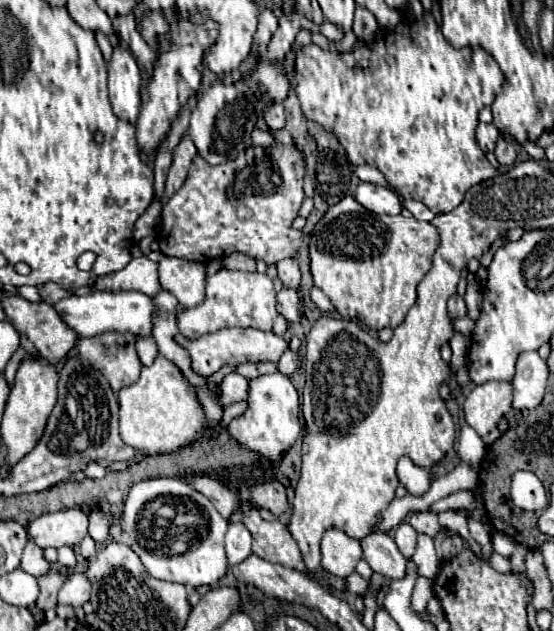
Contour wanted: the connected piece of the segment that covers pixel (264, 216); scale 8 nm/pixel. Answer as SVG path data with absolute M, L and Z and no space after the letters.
M275 143L271 147L265 147L265 151L257 151L253 161L249 163L243 155L217 167L205 163L205 159L195 155L183 187L163 207L163 235L157 237L161 253L199 263L207 263L215 257L227 257L235 251L241 251L253 259L263 259L269 265L287 257L295 257L301 245L301 231L293 231L291 223L305 199L304 178L305 159L295 145Z

